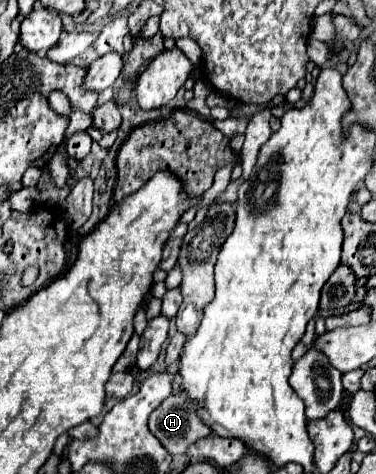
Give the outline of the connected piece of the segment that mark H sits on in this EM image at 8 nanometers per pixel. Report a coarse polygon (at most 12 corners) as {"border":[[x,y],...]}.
{"border":[[184,393],[152,411],[148,429],[170,455],[210,435]]}

